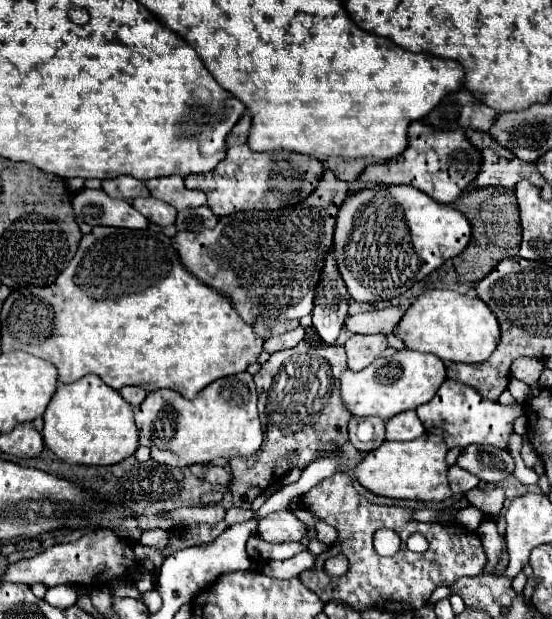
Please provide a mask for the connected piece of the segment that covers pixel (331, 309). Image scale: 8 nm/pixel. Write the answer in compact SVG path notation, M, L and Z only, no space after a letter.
M330 255L330 259L324 265L324 273L320 275L320 283L316 287L312 311L312 323L326 345L336 343L344 319L348 315L348 301L350 295L336 269L334 255Z

